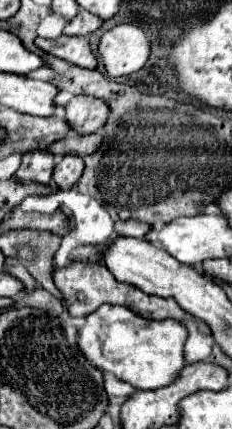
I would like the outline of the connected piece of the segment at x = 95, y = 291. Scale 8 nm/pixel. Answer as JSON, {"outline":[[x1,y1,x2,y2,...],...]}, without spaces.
{"outline":[[71,261,67,267,55,267,53,279,65,297,69,315,73,315,73,317,79,317,79,315,85,317,87,313,93,313,95,309,99,309,103,303,111,303,111,305,125,305,131,311,135,311,137,315,147,317,147,319,169,319,169,317,177,319,177,321,191,319,189,313,185,313,173,299,147,295,141,289,135,289,135,285,127,285,127,283,117,281,103,263]]}

